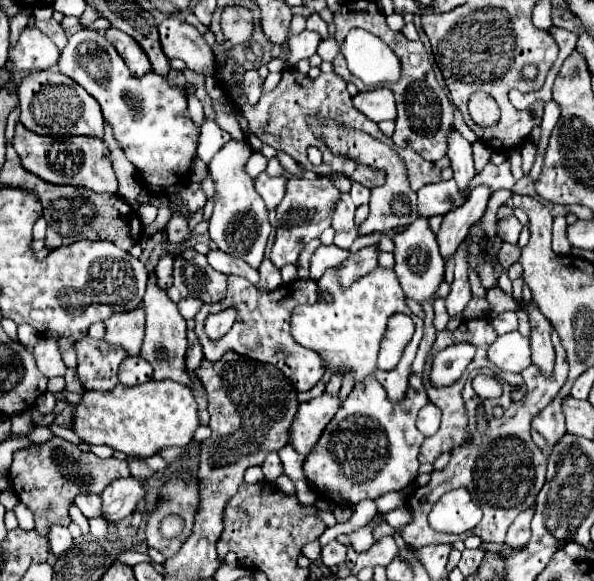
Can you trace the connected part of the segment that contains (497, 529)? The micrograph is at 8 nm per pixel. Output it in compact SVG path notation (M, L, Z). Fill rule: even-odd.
M552 328L551 341L556 353L556 366L554 366L554 378L544 378L542 372L534 366L526 368L522 372L522 378L528 386L526 396L512 404L512 408L508 408L504 412L504 416L500 418L490 418L490 428L486 434L480 434L474 430L474 420L468 422L468 432L470 432L470 440L456 446L452 450L452 458L450 464L444 470L436 470L432 472L432 480L424 486L414 490L414 494L410 494L408 498L408 506L414 512L414 520L404 526L402 538L408 546L418 548L418 546L426 546L426 544L444 544L444 542L464 541L468 536L480 536L484 542L504 542L506 530L508 526L514 522L514 518L530 508L538 496L538 490L544 484L544 476L546 476L546 454L534 444L534 440L530 438L530 422L532 418L544 410L554 396L560 392L562 384L566 382L568 376L568 362L566 362L566 350L560 344L560 338L556 334L556 330ZM458 486L466 486L474 498L474 502L482 508L484 516L482 522L474 528L474 530L466 531L462 534L440 534L434 532L428 526L428 512L430 508L436 504L436 500L448 492L454 490Z

